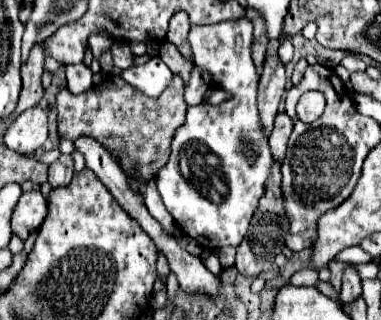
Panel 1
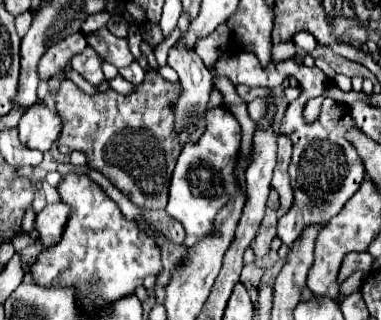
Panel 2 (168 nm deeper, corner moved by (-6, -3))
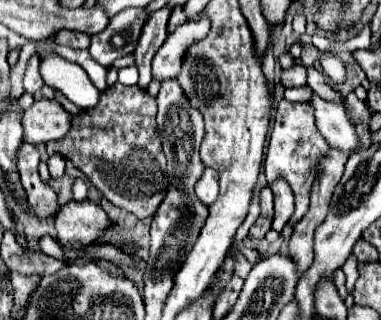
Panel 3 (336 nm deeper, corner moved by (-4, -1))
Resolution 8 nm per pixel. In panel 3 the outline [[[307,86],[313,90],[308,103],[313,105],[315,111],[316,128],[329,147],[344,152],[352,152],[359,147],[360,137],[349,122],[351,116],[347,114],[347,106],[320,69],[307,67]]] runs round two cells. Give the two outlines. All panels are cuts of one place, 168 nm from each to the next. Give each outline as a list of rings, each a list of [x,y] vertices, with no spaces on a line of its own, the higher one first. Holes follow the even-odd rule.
[[[307,67],[307,86],[328,102],[342,103],[339,93],[329,85],[327,77],[320,69]]]
[[[313,92],[308,103],[313,105],[315,111],[318,132],[329,144],[329,147],[338,148],[338,151],[352,152],[359,147],[360,137],[357,136],[356,128],[353,128],[347,114],[345,103],[333,103]]]

